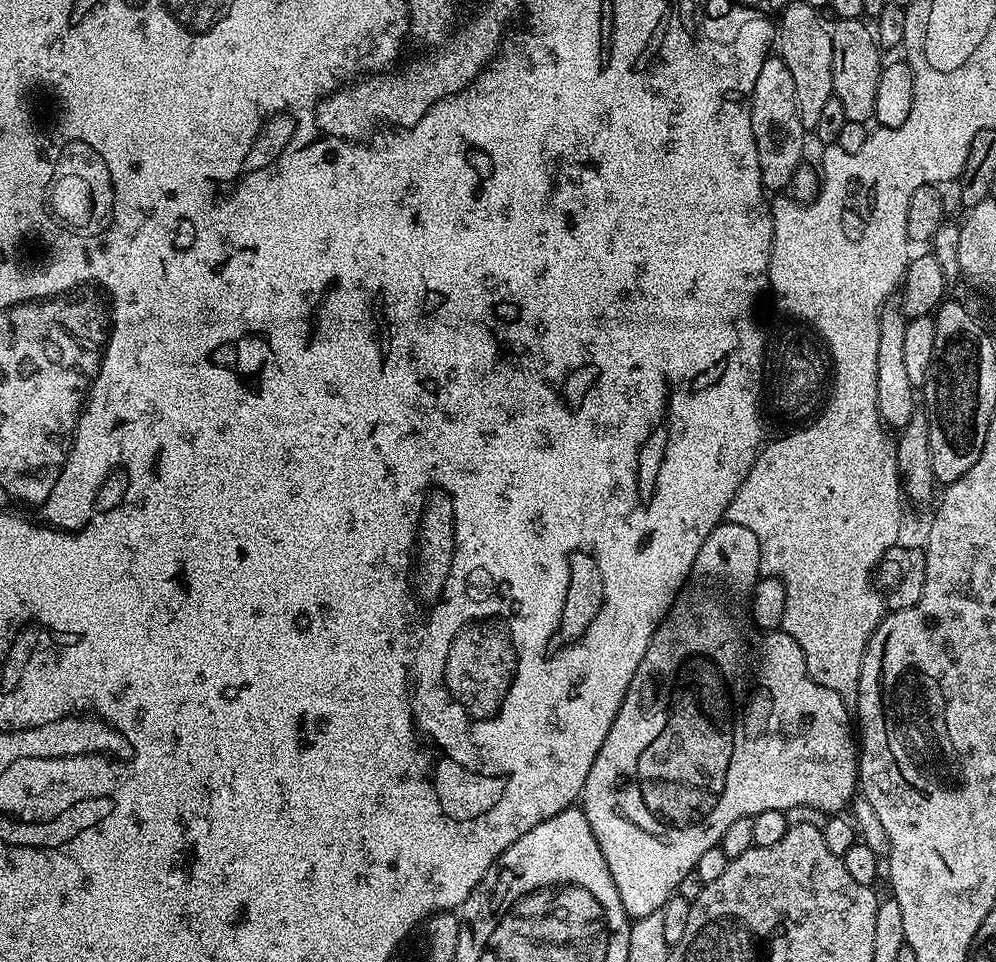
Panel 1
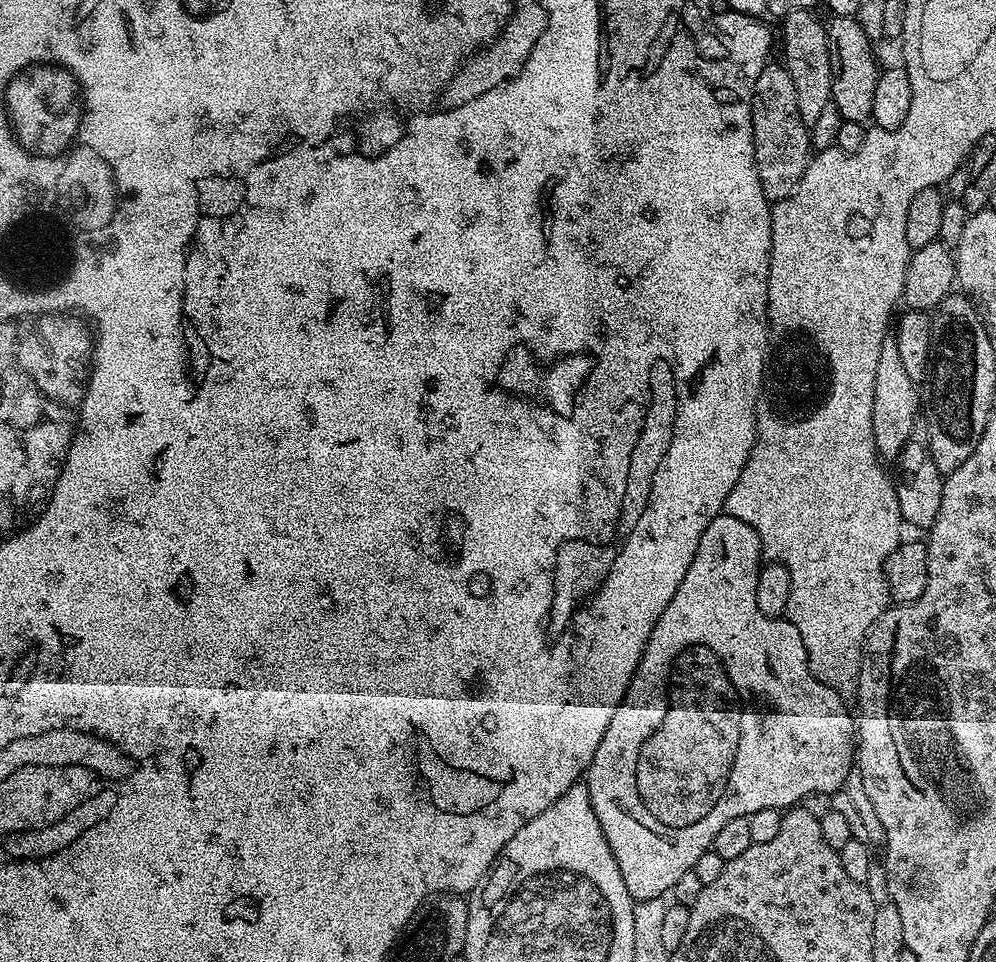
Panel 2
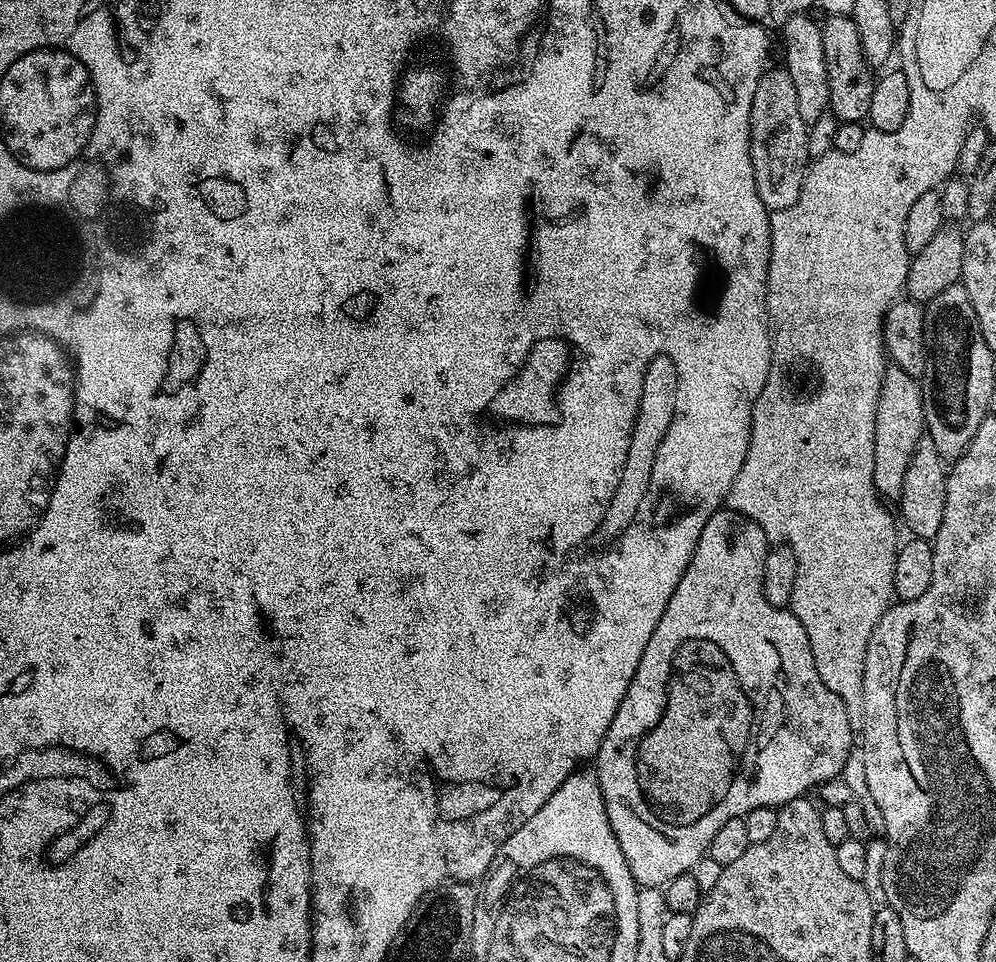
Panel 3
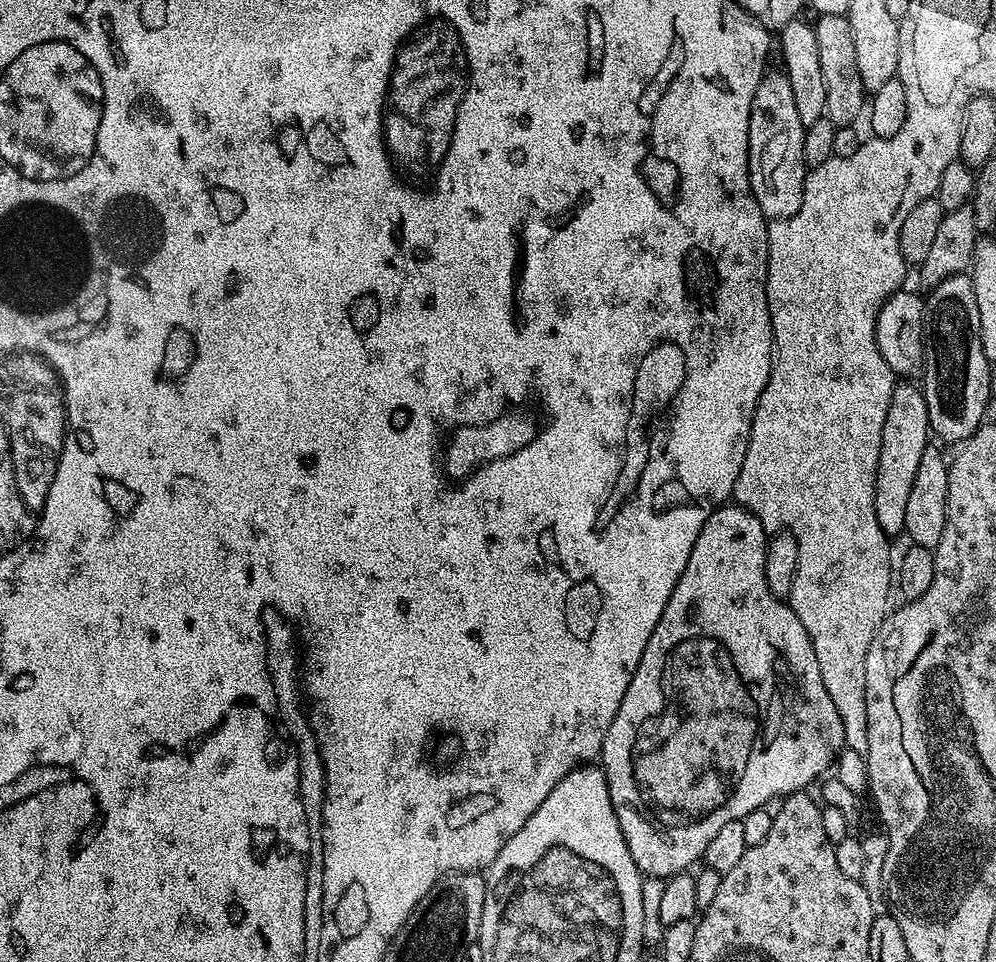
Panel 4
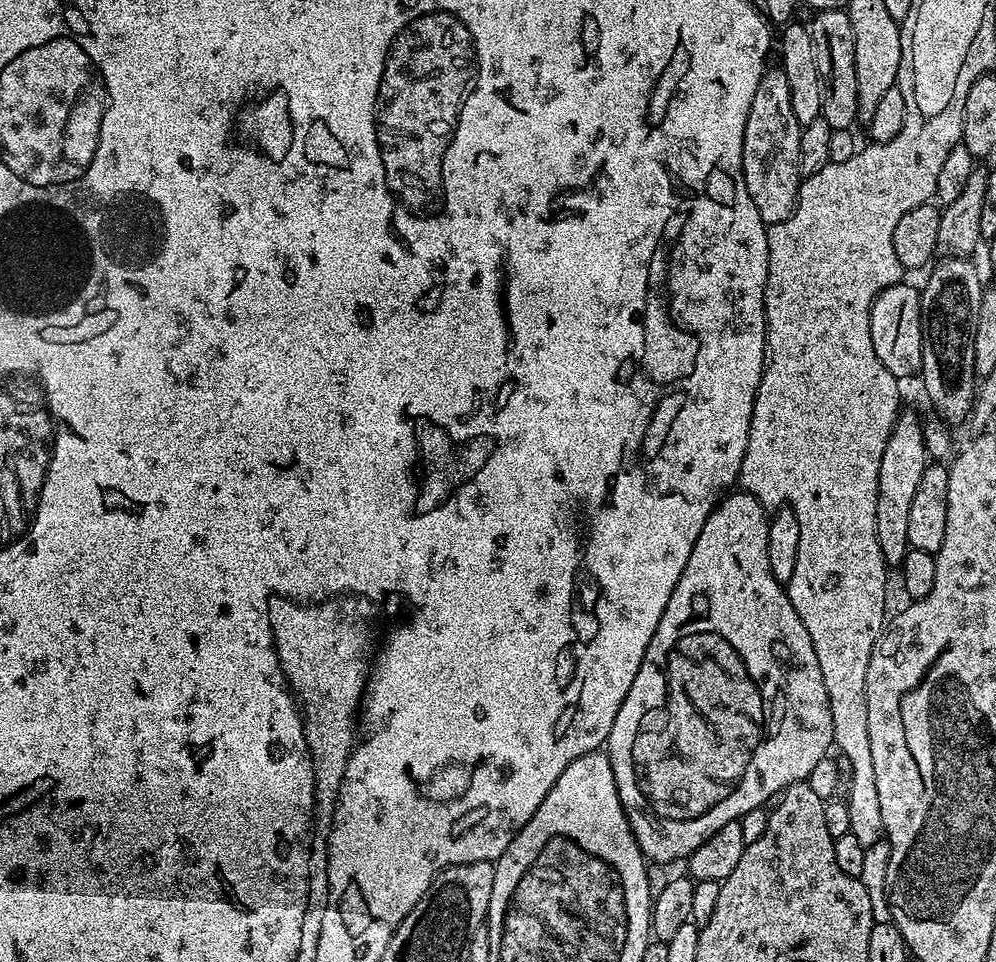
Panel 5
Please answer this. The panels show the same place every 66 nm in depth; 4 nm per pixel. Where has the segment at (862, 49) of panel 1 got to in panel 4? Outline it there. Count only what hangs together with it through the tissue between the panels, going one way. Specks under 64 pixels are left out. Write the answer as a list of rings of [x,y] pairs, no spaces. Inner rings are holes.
[[[838,14],[817,15],[814,20],[818,38],[818,59],[822,62],[822,78],[826,82],[826,106],[824,114],[837,128],[855,125],[856,119],[866,112],[866,93],[862,86],[862,74],[858,74],[858,61],[854,50],[854,37],[847,16]]]

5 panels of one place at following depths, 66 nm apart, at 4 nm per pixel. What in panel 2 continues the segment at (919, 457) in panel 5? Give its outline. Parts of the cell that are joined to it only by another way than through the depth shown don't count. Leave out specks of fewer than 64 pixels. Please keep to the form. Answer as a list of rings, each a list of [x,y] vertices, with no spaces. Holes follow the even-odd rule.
[[[889,334],[882,342],[882,355],[878,357],[878,374],[874,374],[874,442],[881,461],[899,461],[902,446],[910,438],[918,422],[916,415],[922,412],[922,392],[918,381],[906,374],[902,357],[898,355],[898,342],[895,335]]]

